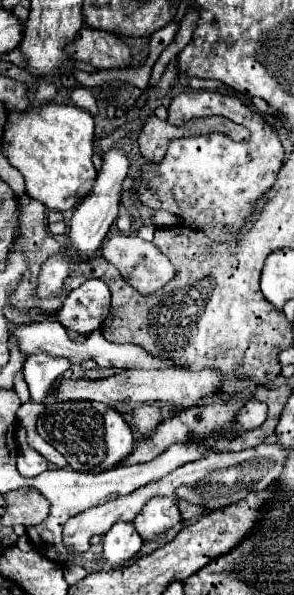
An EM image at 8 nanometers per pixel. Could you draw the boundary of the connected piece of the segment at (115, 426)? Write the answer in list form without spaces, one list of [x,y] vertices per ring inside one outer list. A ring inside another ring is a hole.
[[[53,388],[53,398],[45,400],[45,410],[37,418],[37,432],[41,434],[43,440],[47,440],[55,450],[59,450],[65,456],[67,464],[73,470],[87,472],[87,474],[101,474],[105,470],[111,470],[111,468],[119,466],[133,452],[131,428],[115,408],[103,406],[99,402],[91,402],[91,400],[65,400],[65,402],[59,402],[55,398],[55,394],[57,394],[57,388]]]

